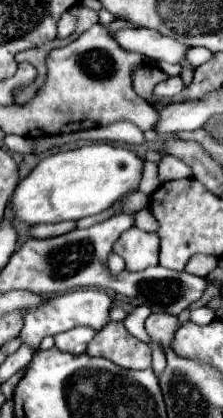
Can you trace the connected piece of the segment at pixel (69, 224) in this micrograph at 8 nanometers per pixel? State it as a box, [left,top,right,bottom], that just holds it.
[30,221,76,239]

